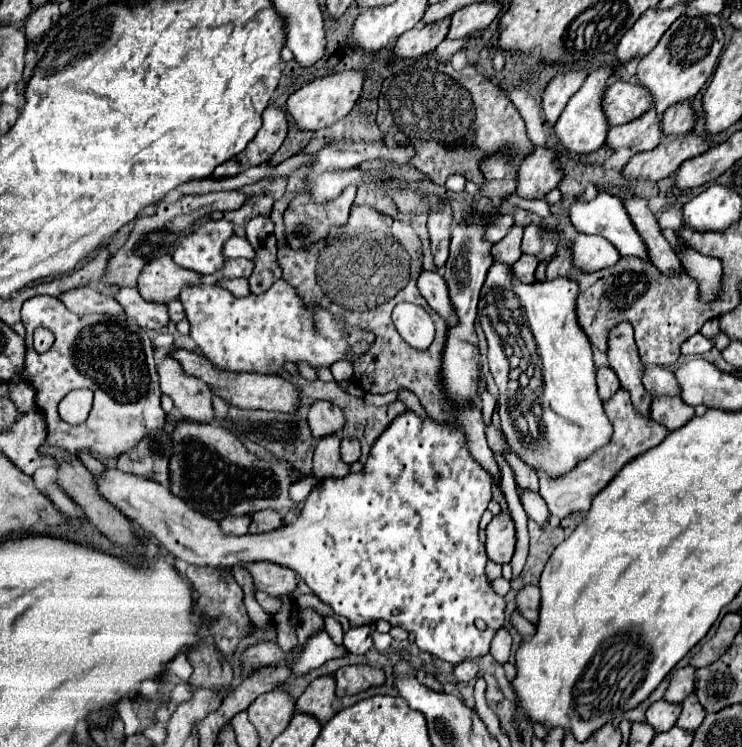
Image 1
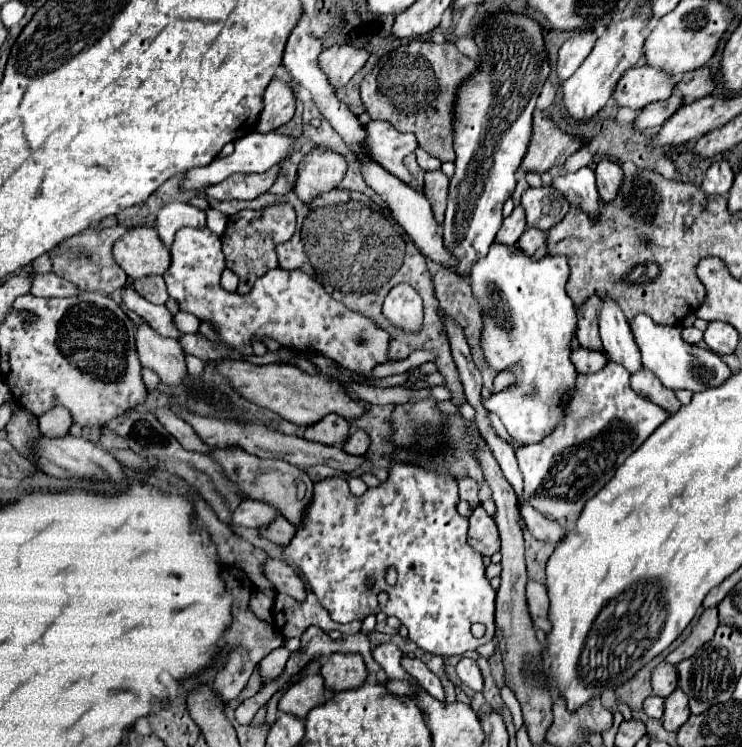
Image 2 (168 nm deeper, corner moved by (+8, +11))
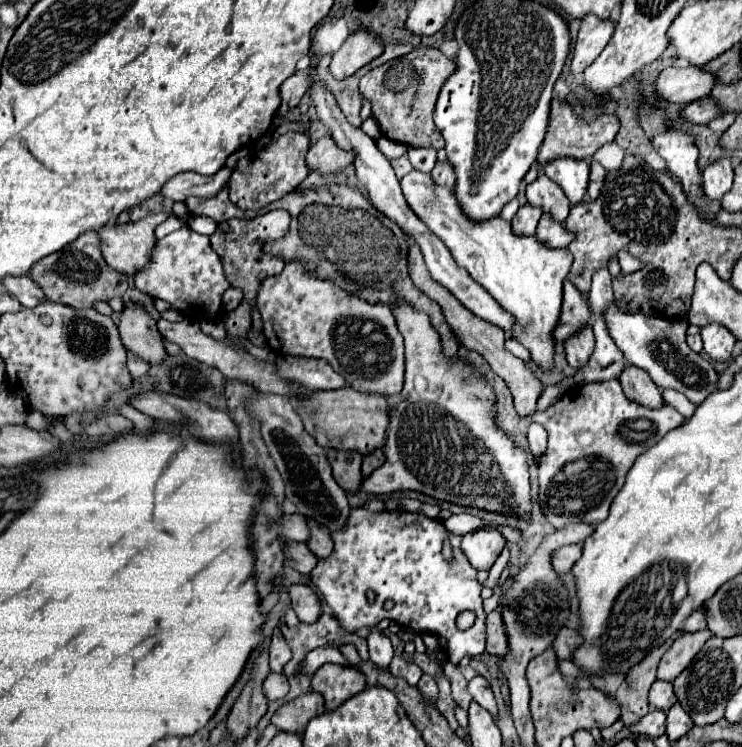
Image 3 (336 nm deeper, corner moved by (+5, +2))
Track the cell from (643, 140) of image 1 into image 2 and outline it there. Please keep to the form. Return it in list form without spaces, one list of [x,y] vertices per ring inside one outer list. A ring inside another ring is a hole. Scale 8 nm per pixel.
[[[673,93],[665,101],[655,101],[651,105],[645,105],[639,111],[639,115],[637,115],[637,119],[635,119],[633,125],[635,125],[637,131],[647,131],[647,129],[653,129],[653,127],[657,131],[679,107],[681,107],[681,95]]]

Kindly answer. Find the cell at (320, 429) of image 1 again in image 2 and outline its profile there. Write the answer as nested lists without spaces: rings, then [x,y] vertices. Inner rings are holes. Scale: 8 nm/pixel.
[[[329,413],[319,421],[317,425],[309,425],[303,433],[307,441],[317,441],[323,445],[335,445],[343,443],[349,435],[349,423],[345,417],[339,417],[337,413]]]

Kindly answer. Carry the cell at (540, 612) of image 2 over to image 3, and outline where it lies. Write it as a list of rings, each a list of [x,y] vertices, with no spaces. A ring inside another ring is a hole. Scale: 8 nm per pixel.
[[[562,628],[558,632],[558,638],[552,644],[552,648],[556,650],[556,656],[560,660],[572,660],[574,648],[578,648],[578,646],[582,646],[582,636],[578,634],[578,630],[570,630],[570,628]]]

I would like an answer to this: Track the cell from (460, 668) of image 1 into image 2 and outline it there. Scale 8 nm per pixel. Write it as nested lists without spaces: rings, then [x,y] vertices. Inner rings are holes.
[[[463,657],[463,659],[457,663],[457,675],[459,675],[459,679],[461,679],[467,687],[471,687],[471,689],[475,689],[475,691],[481,691],[481,689],[483,689],[481,671],[479,671],[479,667],[477,667],[477,663],[475,663],[473,659]]]

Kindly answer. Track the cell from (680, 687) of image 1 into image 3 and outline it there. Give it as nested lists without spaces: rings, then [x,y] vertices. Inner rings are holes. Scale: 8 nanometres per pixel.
[[[656,680],[656,682],[654,682],[654,686],[650,688],[648,704],[650,704],[650,708],[654,708],[654,710],[668,712],[668,710],[670,710],[670,706],[674,706],[674,704],[676,704],[676,696],[674,696],[672,684],[670,684],[670,682]]]

